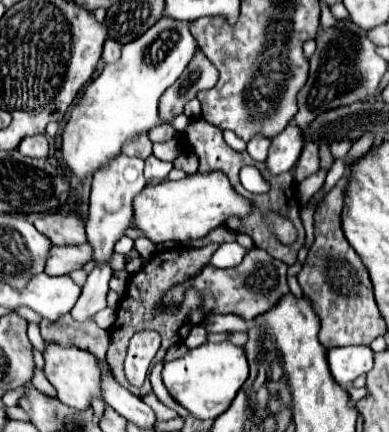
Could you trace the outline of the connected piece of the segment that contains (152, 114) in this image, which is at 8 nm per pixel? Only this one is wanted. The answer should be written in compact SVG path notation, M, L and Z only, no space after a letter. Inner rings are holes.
M161 18L143 36L123 46L117 64L109 64L103 72L85 86L81 100L73 106L71 116L61 134L61 154L69 170L85 180L97 170L113 162L121 148L151 128L163 124L159 118L159 98L185 70L197 48L187 22ZM147 52L147 64L145 64Z

